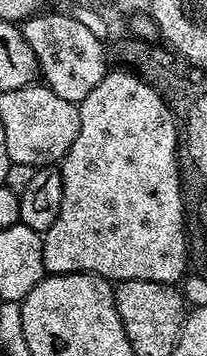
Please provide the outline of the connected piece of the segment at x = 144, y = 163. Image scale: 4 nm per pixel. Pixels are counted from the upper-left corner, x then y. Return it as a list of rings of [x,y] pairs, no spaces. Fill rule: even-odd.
[[[128,70],[106,71],[103,82],[83,98],[77,109],[79,114],[79,134],[75,134],[75,142],[71,142],[71,150],[67,150],[59,167],[63,178],[63,206],[59,206],[59,218],[55,218],[51,230],[43,234],[43,266],[46,273],[58,276],[72,272],[90,272],[102,276],[110,282],[123,280],[146,280],[160,284],[176,285],[186,275],[187,269],[187,237],[185,234],[185,203],[181,201],[181,173],[177,170],[177,137],[179,129],[173,111],[165,103],[156,90],[140,76]]]

